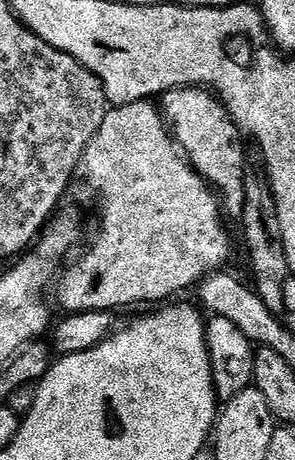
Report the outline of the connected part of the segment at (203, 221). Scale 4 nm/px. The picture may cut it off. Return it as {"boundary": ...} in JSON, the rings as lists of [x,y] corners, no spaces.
{"boundary":[[[138,100],[137,102],[116,104],[108,107],[105,118],[101,122],[101,130],[97,130],[97,134],[93,134],[93,138],[89,142],[85,154],[79,160],[79,166],[75,170],[74,179],[76,181],[80,180],[79,196],[81,199],[99,200],[99,233],[92,238],[91,245],[87,248],[87,253],[76,264],[68,263],[62,269],[61,275],[54,285],[53,296],[55,292],[60,306],[64,308],[62,310],[64,313],[114,313],[116,311],[115,308],[127,308],[130,304],[147,303],[151,304],[147,306],[155,306],[160,302],[170,301],[172,298],[175,298],[170,298],[170,296],[175,296],[178,292],[185,291],[186,288],[192,287],[191,289],[194,289],[196,286],[202,284],[208,276],[218,273],[222,269],[219,267],[231,256],[231,236],[227,233],[226,226],[223,225],[225,213],[221,207],[219,197],[215,195],[211,185],[196,174],[191,163],[187,161],[187,157],[179,151],[179,146],[175,143],[175,138],[168,129],[167,121],[163,119],[162,111],[156,105],[154,108],[153,105],[154,103],[151,100]]]}

